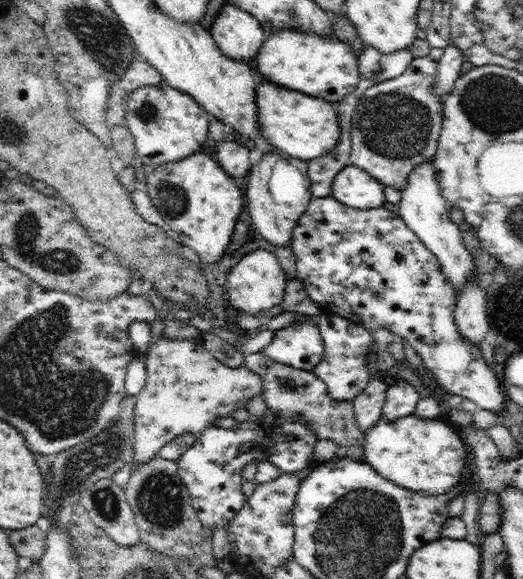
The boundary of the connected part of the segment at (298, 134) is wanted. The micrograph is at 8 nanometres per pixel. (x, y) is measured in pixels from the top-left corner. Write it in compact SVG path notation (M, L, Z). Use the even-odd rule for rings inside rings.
M259 73L258 76L254 91L258 103L257 119L264 138L280 152L306 161L333 152L341 133L334 104L264 81Z

